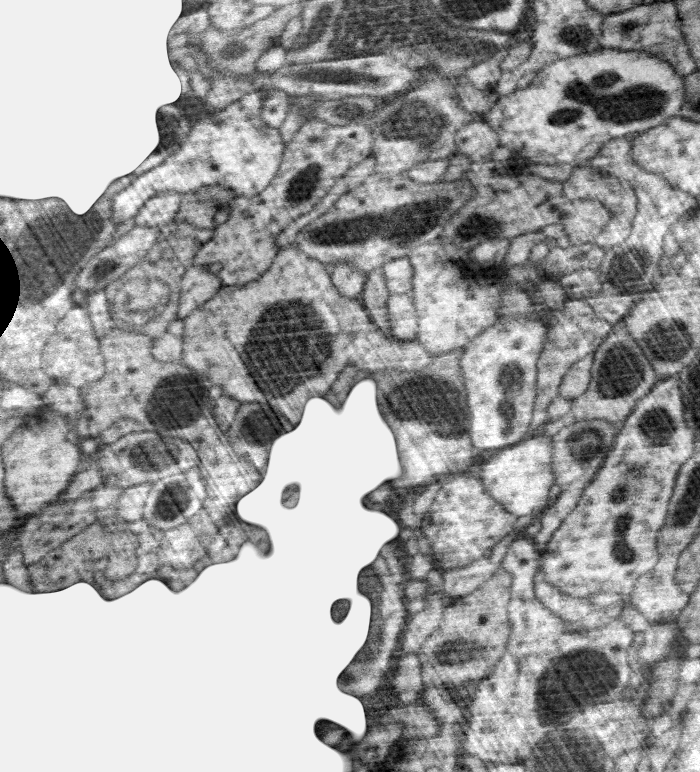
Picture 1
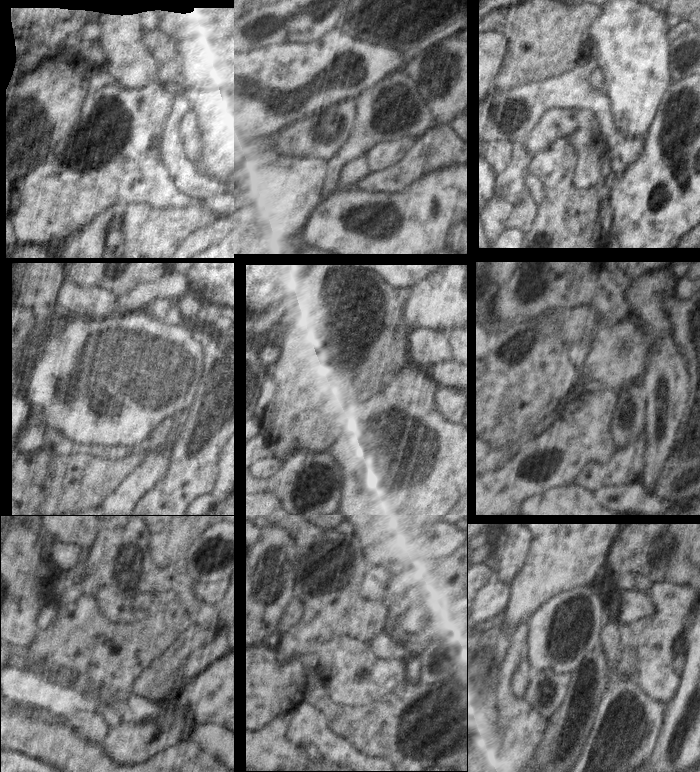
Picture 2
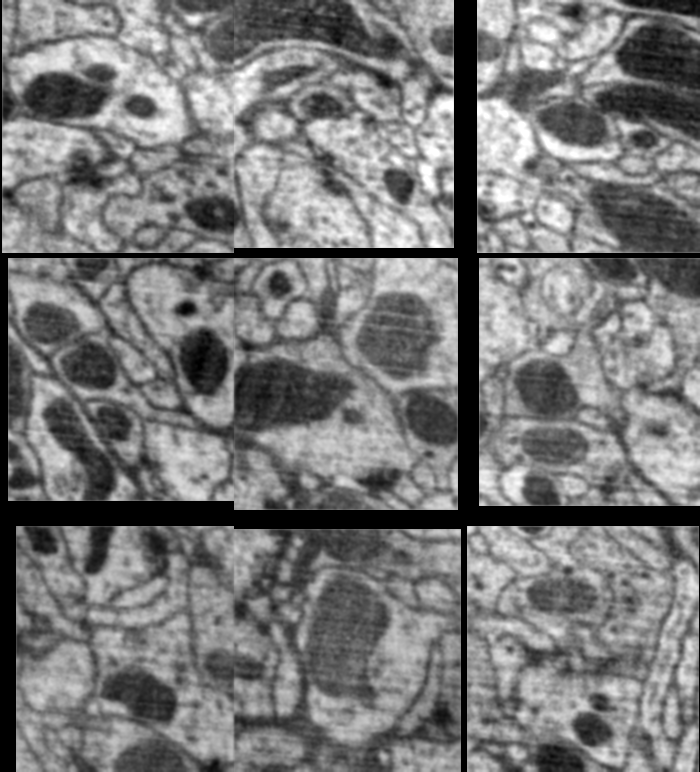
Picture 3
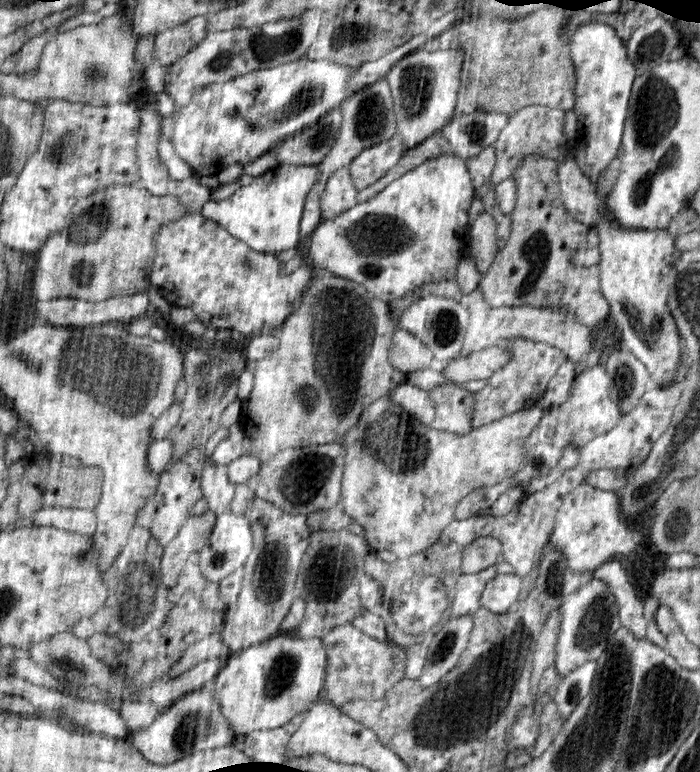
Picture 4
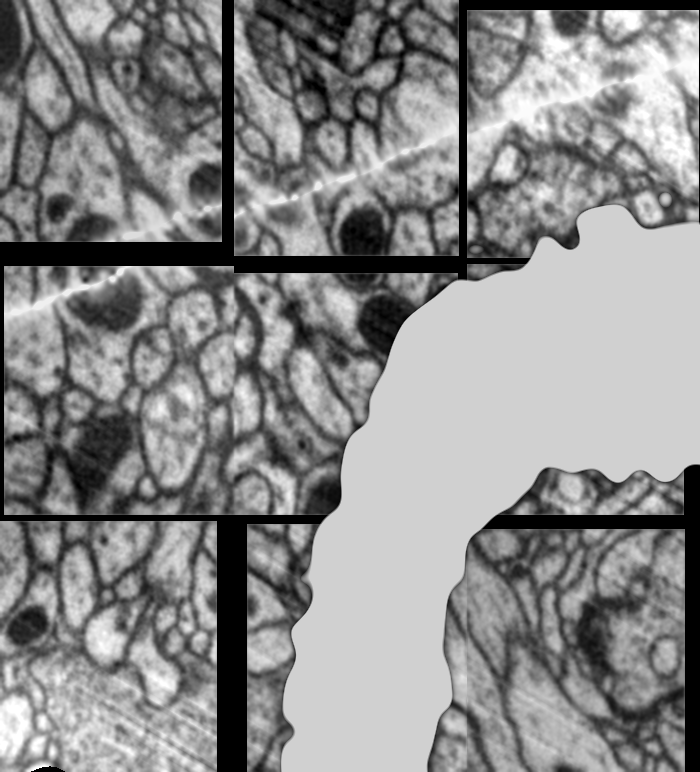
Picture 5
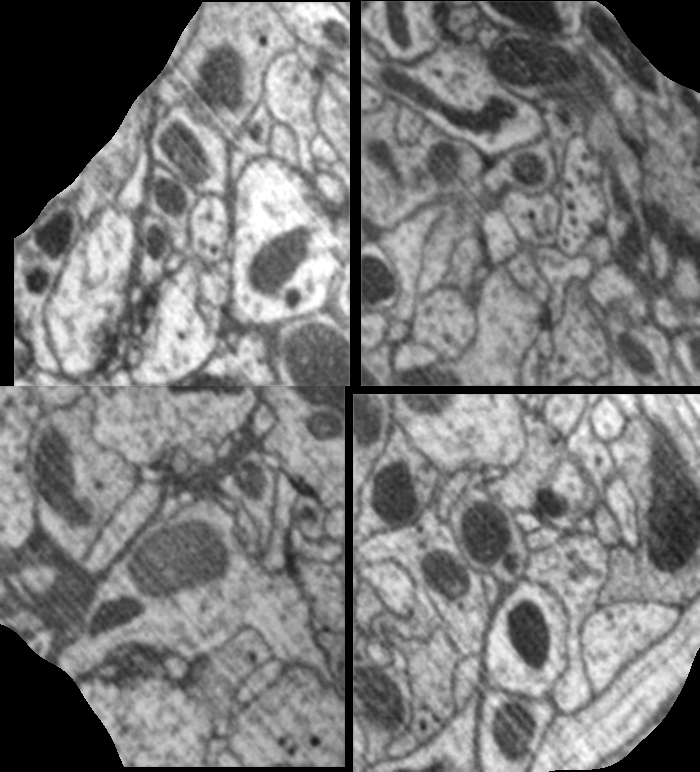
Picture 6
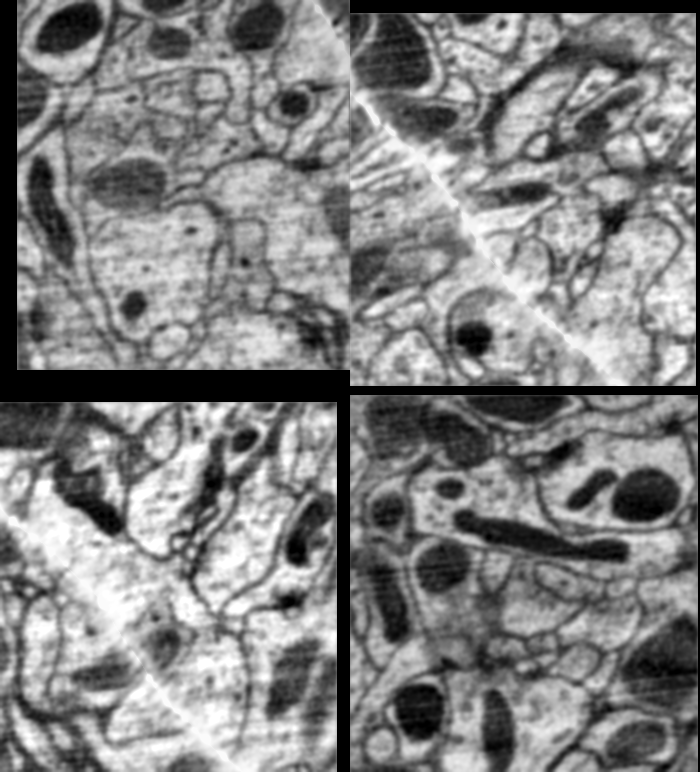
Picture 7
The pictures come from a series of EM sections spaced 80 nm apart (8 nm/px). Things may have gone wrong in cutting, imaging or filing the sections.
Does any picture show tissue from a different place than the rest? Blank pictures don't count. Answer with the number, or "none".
5

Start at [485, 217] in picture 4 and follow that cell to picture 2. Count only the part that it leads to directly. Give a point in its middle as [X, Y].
[501, 266]

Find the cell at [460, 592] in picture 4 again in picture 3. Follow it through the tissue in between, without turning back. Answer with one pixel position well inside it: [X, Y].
[544, 238]

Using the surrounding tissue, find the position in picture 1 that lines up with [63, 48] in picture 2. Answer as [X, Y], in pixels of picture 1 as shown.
[656, 730]

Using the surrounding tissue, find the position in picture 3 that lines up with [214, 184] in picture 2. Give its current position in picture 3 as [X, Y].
[172, 573]

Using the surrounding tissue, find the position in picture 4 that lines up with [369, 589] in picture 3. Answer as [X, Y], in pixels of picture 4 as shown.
[159, 399]

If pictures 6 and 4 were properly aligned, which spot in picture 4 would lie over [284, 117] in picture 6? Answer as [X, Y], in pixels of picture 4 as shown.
[505, 150]

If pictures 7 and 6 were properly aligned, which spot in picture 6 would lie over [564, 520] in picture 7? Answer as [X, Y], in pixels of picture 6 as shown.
[391, 47]

